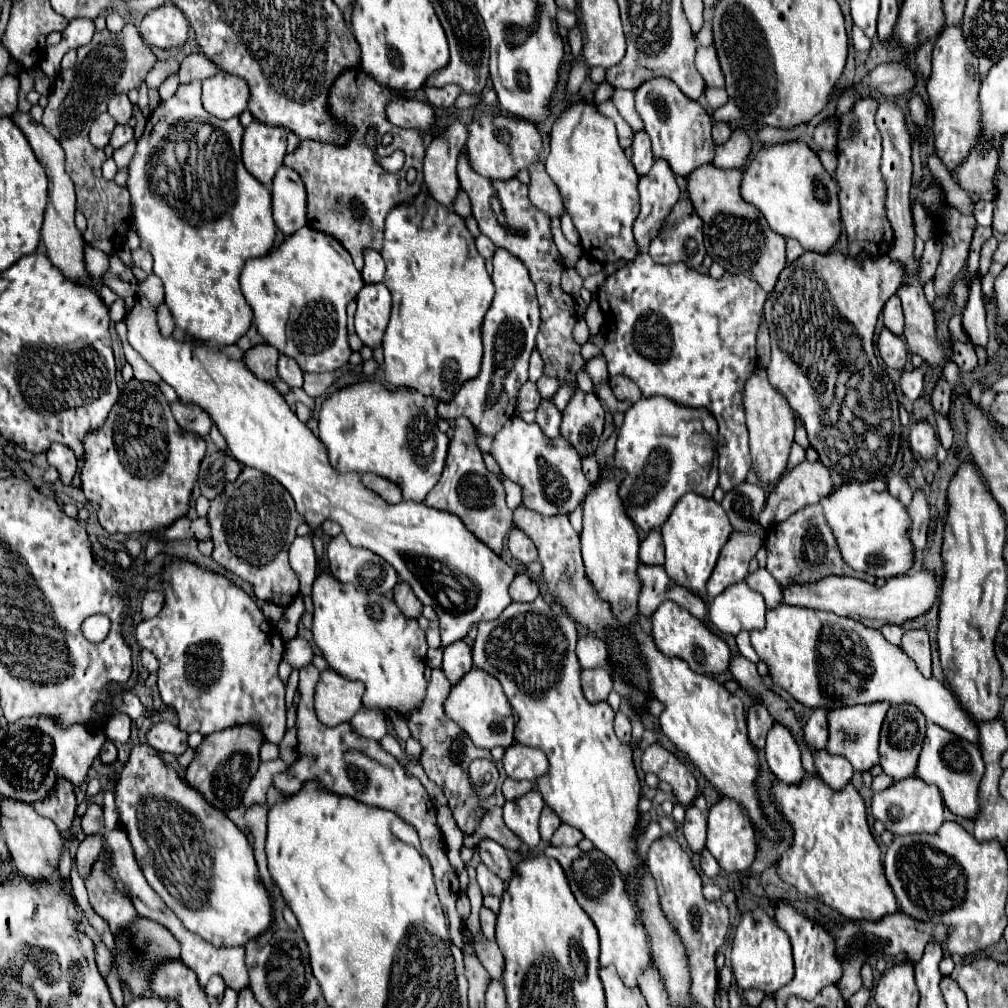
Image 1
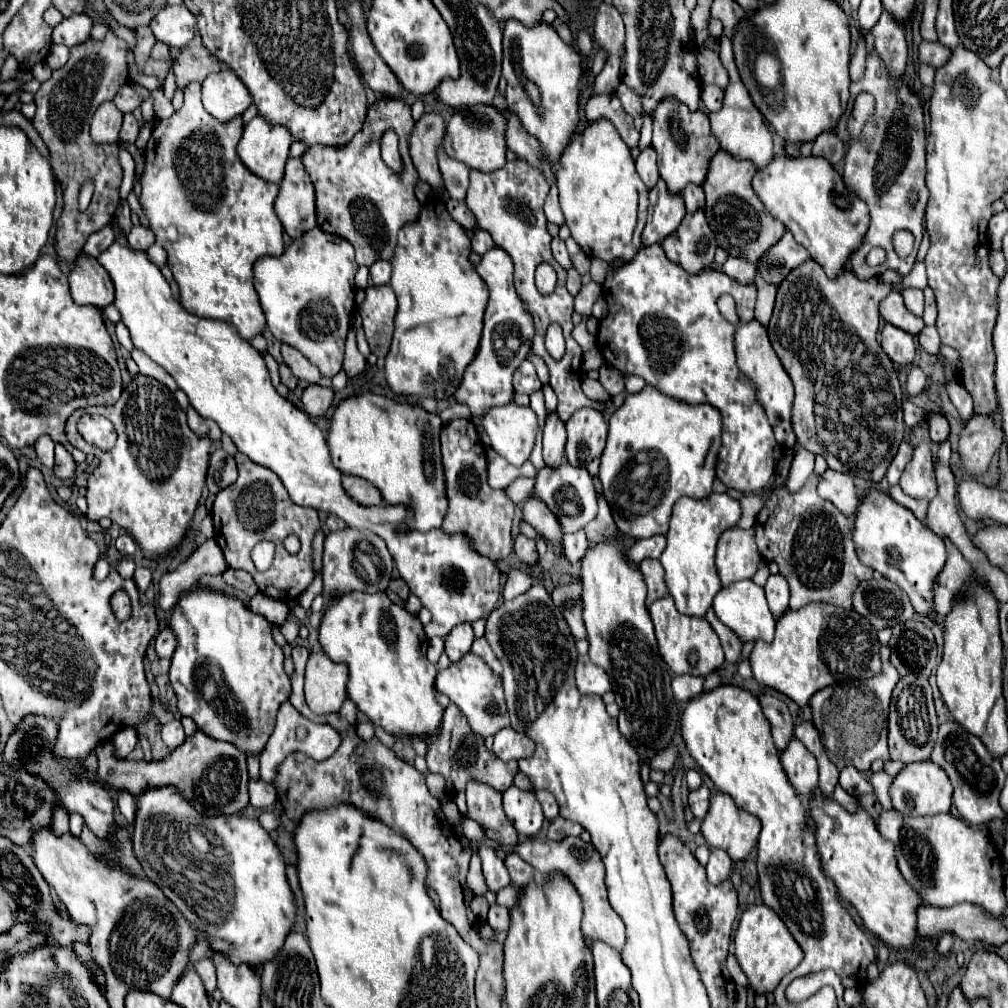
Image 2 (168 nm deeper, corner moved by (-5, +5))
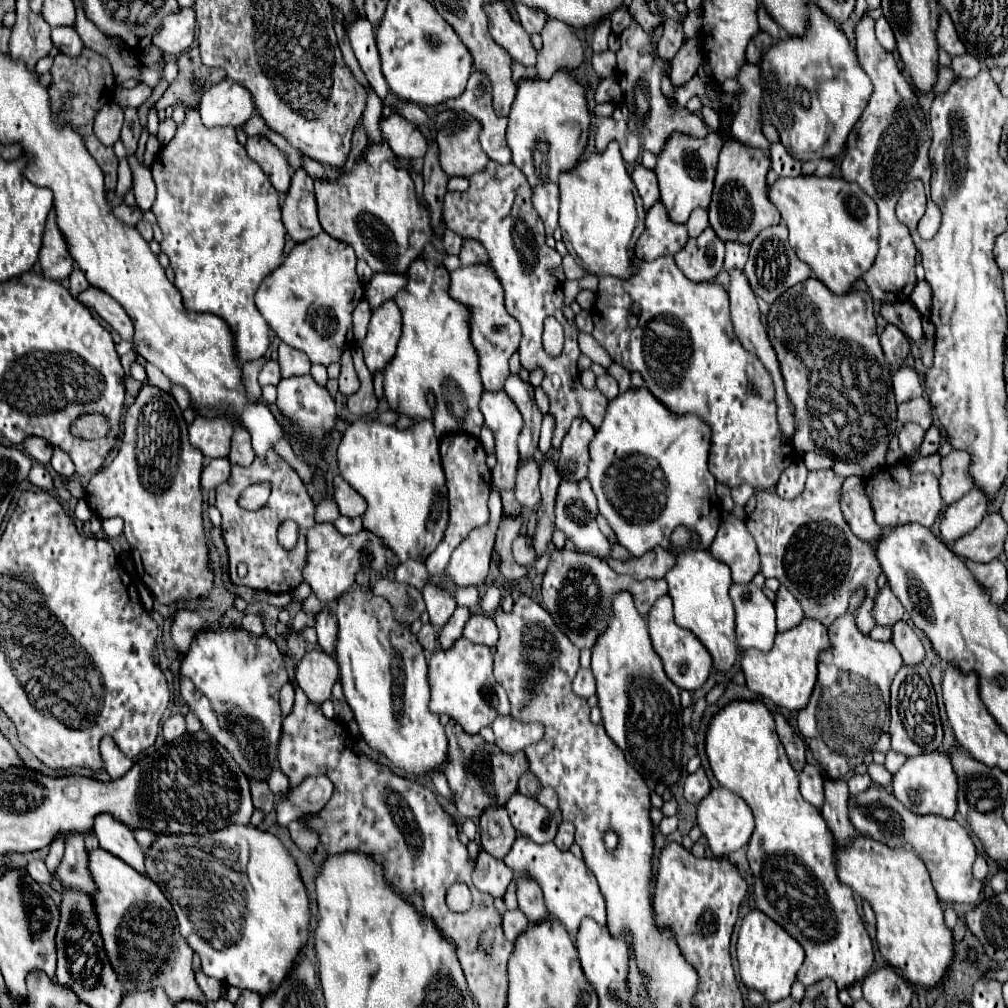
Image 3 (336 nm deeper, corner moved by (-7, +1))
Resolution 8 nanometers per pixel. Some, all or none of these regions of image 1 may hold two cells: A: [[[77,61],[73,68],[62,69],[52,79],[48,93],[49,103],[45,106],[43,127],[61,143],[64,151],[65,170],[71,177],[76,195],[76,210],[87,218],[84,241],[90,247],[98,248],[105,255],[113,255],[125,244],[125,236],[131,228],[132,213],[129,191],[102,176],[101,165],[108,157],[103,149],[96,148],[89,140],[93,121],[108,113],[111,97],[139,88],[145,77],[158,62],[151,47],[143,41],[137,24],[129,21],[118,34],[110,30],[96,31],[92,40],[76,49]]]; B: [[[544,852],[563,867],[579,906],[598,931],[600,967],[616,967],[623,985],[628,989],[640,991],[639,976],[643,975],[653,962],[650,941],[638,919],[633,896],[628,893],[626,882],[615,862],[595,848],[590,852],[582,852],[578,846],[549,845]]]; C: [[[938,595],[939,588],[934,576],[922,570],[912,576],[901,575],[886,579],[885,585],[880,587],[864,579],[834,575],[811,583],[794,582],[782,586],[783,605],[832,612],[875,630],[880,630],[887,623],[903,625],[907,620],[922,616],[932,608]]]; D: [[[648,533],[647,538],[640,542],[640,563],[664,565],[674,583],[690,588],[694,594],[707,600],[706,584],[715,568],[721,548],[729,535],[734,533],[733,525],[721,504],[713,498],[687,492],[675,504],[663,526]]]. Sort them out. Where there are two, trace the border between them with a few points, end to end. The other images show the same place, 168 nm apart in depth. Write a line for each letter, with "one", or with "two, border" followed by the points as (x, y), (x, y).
A: one
B: one
C: one
D: two, border (659, 528), (665, 558), (663, 560), (664, 564)

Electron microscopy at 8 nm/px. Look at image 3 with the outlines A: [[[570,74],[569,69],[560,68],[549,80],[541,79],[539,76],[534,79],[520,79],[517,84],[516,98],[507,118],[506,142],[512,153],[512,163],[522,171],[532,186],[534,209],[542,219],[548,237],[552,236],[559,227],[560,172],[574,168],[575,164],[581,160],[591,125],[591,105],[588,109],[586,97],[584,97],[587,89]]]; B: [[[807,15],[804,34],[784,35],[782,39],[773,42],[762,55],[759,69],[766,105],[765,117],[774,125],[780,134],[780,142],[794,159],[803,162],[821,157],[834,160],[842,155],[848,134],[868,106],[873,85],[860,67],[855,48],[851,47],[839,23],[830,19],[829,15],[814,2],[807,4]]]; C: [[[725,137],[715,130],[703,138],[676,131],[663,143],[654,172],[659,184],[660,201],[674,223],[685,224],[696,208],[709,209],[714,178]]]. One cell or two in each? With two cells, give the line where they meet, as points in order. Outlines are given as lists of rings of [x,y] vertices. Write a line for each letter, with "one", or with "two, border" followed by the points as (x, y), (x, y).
A: one
B: one
C: one

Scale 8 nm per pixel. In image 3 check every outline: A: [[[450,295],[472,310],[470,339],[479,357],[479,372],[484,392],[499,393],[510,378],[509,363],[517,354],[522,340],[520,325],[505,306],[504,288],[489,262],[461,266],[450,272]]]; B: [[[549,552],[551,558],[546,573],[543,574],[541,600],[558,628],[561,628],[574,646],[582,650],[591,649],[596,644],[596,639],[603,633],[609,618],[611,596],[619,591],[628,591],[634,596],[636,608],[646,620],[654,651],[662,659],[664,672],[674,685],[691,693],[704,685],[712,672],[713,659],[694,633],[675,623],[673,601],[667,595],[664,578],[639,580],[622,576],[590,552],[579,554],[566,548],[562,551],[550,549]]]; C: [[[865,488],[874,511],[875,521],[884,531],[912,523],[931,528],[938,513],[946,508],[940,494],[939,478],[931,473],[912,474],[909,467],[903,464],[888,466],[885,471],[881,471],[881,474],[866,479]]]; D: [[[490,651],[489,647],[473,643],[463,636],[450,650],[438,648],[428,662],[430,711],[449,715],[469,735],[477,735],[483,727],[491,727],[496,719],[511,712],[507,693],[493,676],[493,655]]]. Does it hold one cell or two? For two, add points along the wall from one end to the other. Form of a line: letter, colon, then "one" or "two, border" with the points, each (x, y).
A: one
B: two, border (666, 594), (659, 597), (653, 603), (645, 618)
C: one
D: one

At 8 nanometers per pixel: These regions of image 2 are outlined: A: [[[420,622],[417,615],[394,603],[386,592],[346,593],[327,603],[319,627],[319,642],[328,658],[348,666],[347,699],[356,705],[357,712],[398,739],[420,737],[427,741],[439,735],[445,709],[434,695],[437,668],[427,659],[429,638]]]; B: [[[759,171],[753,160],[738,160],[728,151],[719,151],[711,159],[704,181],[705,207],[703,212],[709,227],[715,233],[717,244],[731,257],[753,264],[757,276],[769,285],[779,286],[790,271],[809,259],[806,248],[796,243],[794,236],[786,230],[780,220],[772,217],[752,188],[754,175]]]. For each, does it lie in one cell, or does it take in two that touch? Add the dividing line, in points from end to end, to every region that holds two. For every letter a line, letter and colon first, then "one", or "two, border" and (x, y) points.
A: one
B: two, border (785, 229), (771, 247), (754, 265)

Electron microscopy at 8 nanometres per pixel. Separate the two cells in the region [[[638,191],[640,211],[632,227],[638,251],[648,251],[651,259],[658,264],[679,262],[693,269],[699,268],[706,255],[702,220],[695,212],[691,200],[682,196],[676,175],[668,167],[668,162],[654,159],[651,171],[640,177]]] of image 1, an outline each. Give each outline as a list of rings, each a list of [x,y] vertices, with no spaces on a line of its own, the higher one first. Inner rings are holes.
[[[654,159],[651,171],[640,177],[638,191],[640,211],[633,223],[632,232],[638,251],[648,251],[650,238],[662,228],[669,211],[681,199],[682,190],[668,162]]]
[[[682,196],[677,204],[671,208],[669,215],[663,221],[662,228],[650,238],[648,253],[651,259],[658,264],[673,264],[674,262],[687,264],[690,268],[697,269],[702,265],[706,248],[704,246],[704,232],[702,220],[695,212],[693,203],[688,197]]]

